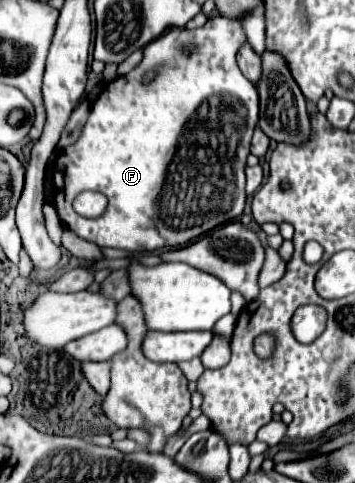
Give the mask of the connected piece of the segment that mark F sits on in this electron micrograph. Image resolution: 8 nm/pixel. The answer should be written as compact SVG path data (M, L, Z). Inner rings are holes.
M210 16L202 28L170 30L156 38L144 48L140 66L106 84L92 104L82 136L58 156L58 172L52 180L56 186L54 206L60 220L80 238L98 246L144 252L154 248L150 242L154 236L146 234L152 232L148 222L152 222L170 248L180 248L222 222L240 218L246 204L244 168L252 132L258 124L258 92L236 64L236 52L244 42L246 34L240 22ZM146 72L154 72L156 76L144 82ZM84 190L102 192L108 198L108 208L102 216L90 220L74 212L72 200ZM142 214L150 220L142 222Z

